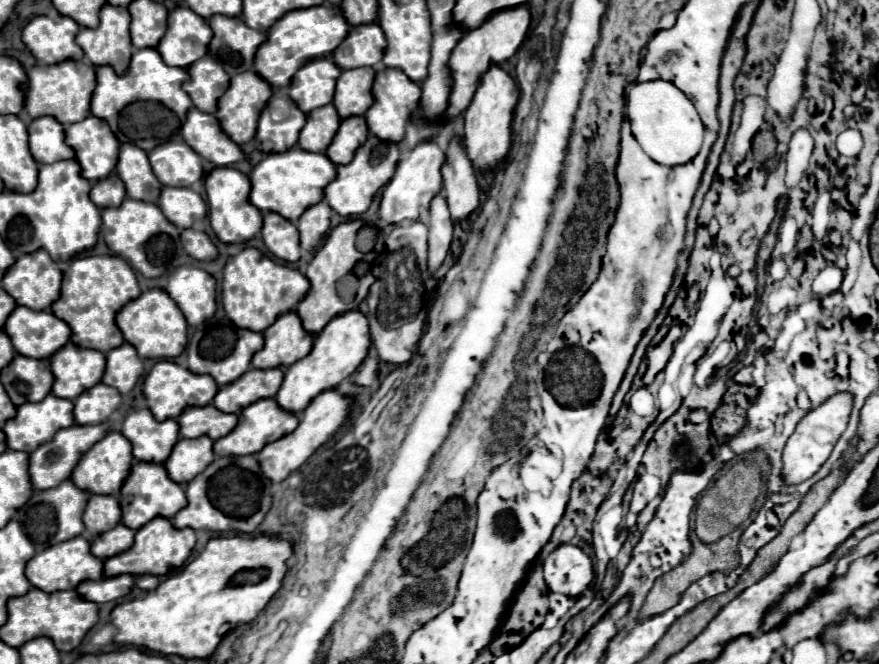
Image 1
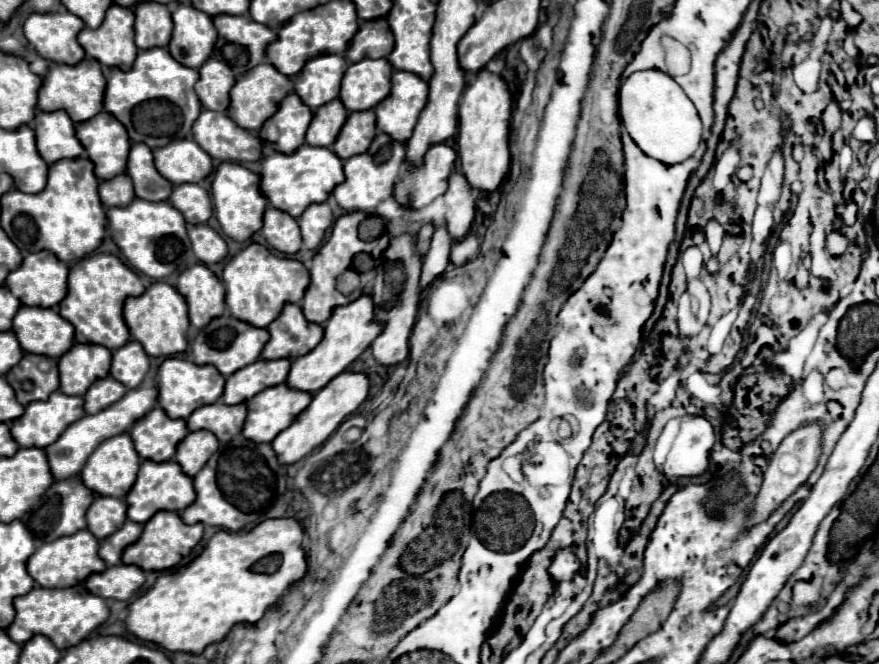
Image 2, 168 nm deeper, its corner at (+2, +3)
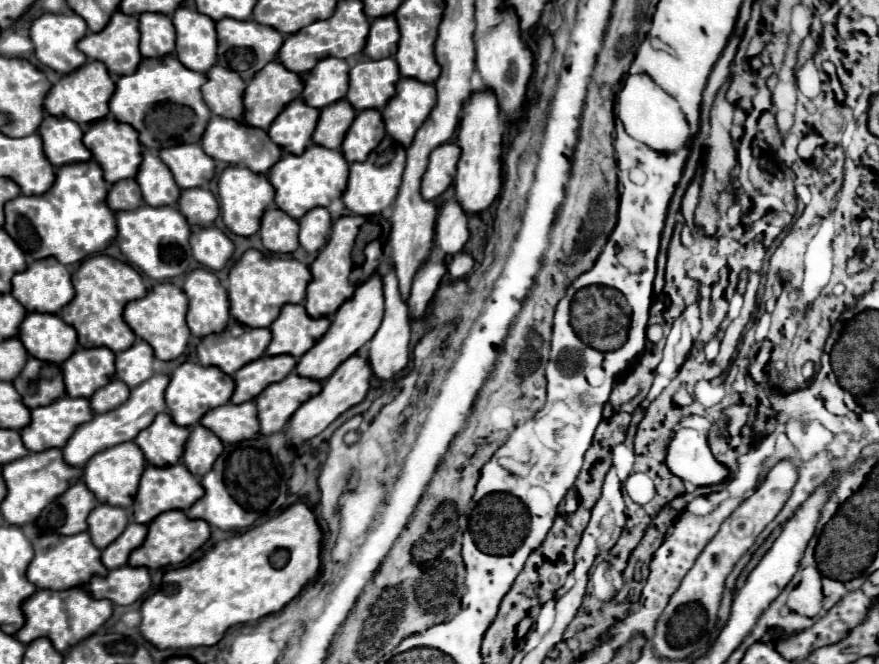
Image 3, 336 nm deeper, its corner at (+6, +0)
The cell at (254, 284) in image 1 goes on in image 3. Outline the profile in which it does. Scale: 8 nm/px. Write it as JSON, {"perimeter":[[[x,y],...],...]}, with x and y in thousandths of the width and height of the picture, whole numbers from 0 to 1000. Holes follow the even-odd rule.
{"perimeter":[[[280,377],[275,389],[262,404],[259,425],[262,473],[278,491],[305,494],[316,479],[323,458],[346,455],[348,431],[353,425],[353,407],[334,389],[316,389],[305,386],[296,377]]]}

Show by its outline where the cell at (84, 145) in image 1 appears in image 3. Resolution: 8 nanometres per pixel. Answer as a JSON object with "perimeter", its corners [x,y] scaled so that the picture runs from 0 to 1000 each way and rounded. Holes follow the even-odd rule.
{"perimeter":[[[127,175],[114,178],[114,181],[105,184],[102,190],[98,190],[93,214],[105,229],[107,241],[114,247],[114,253],[118,259],[118,271],[123,277],[130,277],[141,268],[152,268],[152,259],[157,259],[157,241],[162,241],[162,235],[159,235],[162,220],[157,217],[157,199],[152,199],[152,193],[148,193],[148,187],[134,187]]]}

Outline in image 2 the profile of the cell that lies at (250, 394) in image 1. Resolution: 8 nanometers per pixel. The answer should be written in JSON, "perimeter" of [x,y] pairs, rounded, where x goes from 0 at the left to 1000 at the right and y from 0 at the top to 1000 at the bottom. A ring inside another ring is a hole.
{"perimeter":[[[294,541],[291,547],[271,556],[266,565],[257,571],[253,604],[257,610],[278,607],[287,601],[291,592],[323,577],[328,559],[330,559],[330,541],[314,541],[314,544]]]}

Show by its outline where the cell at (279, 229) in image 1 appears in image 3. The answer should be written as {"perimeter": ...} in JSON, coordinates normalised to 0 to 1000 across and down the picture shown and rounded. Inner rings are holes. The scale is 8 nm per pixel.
{"perimeter":[[[307,313],[298,325],[298,367],[307,380],[330,383],[339,373],[339,334],[316,313]]]}

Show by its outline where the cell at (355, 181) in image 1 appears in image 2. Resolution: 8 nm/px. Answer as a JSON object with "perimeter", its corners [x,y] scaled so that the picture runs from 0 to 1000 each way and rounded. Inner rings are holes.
{"perimeter":[[[430,200],[428,209],[423,212],[423,218],[419,221],[416,230],[398,236],[391,242],[391,261],[394,261],[394,273],[387,276],[380,285],[380,297],[385,303],[387,312],[391,312],[394,318],[414,318],[414,321],[423,321],[437,300],[441,300],[448,288],[448,276],[455,264],[455,252],[460,245],[460,218],[448,212],[444,203],[439,200]]]}

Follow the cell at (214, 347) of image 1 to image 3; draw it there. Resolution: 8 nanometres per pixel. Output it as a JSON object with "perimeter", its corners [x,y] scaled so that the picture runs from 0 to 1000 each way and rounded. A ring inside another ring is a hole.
{"perimeter":[[[264,488],[255,500],[232,506],[223,521],[223,533],[230,551],[248,551],[255,563],[264,566],[278,548],[294,542],[303,530],[307,509],[305,494]]]}

